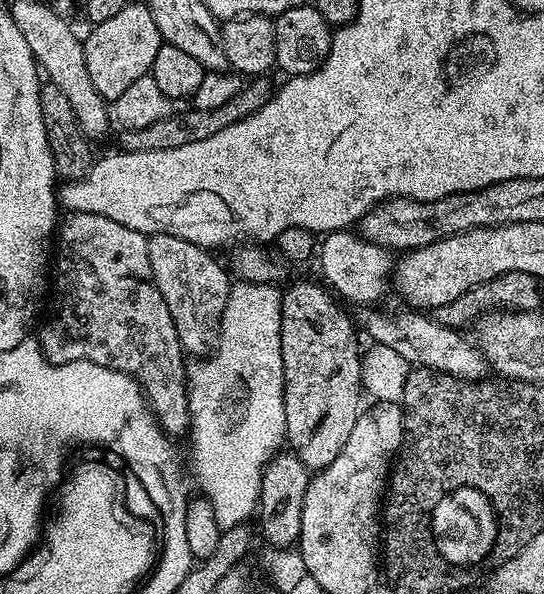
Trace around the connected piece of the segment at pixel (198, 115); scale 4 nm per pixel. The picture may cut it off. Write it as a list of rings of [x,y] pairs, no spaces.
[[[259,75],[247,80],[239,88],[228,103],[224,103],[215,109],[195,109],[187,108],[187,113],[176,111],[168,115],[168,119],[160,119],[157,123],[152,123],[152,127],[140,127],[139,129],[127,129],[119,132],[118,141],[123,150],[128,153],[142,151],[168,151],[171,147],[180,147],[184,143],[200,143],[204,139],[212,139],[216,131],[224,131],[232,123],[244,120],[248,115],[260,111],[264,103],[271,101],[276,92],[275,82],[270,82],[271,78],[266,75]]]

